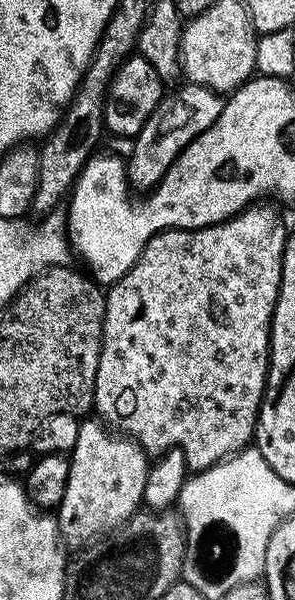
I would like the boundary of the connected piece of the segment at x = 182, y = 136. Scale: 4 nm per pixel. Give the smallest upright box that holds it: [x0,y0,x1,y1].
[127,83,225,193]

